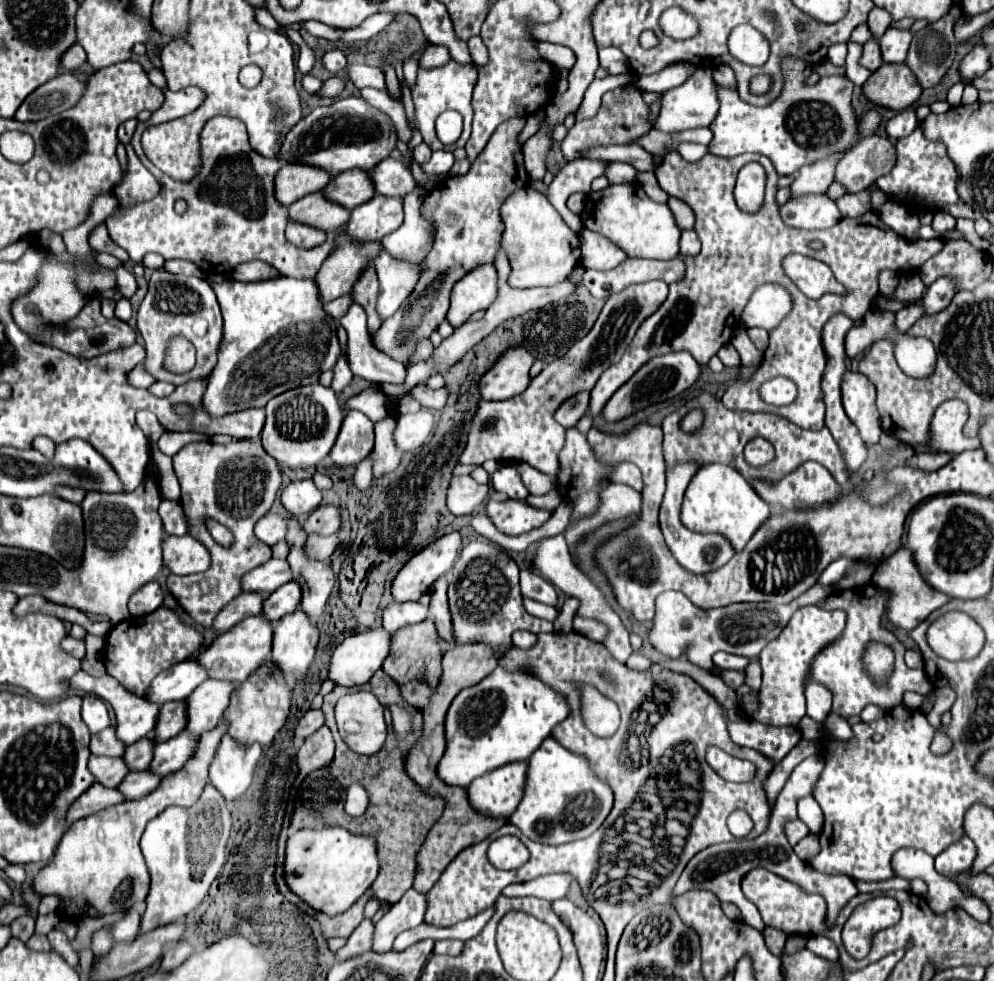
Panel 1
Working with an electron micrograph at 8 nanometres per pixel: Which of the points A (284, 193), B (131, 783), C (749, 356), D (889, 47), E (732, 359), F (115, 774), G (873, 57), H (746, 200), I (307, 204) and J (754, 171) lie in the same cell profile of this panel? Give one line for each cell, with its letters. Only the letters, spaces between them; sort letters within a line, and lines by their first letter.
A
B
C
D
E
F
G
H J
I

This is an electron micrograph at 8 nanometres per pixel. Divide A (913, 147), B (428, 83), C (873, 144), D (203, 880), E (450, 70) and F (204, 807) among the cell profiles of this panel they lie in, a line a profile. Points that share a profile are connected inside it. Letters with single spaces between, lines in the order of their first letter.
A
B E
C
D F

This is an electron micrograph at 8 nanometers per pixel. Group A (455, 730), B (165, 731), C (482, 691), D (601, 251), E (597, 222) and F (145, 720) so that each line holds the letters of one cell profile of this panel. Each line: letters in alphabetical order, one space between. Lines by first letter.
A C
B
D
E
F

